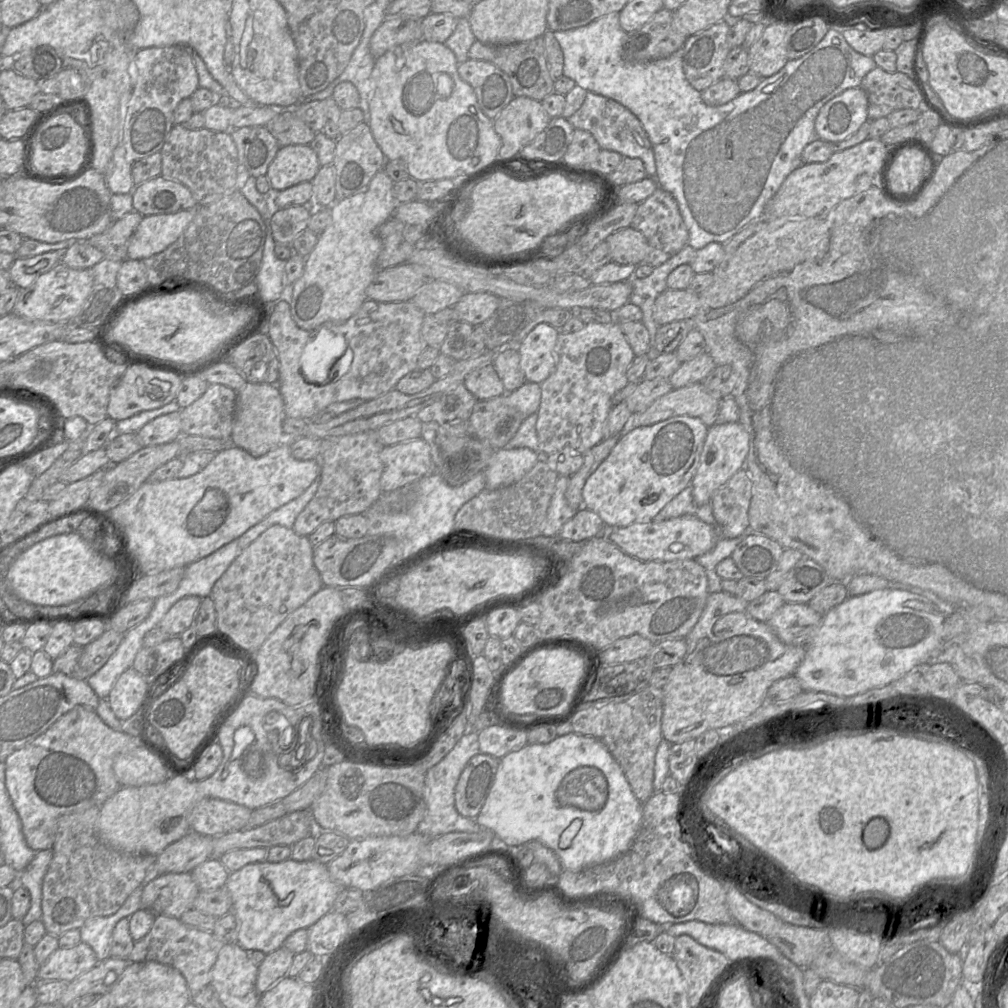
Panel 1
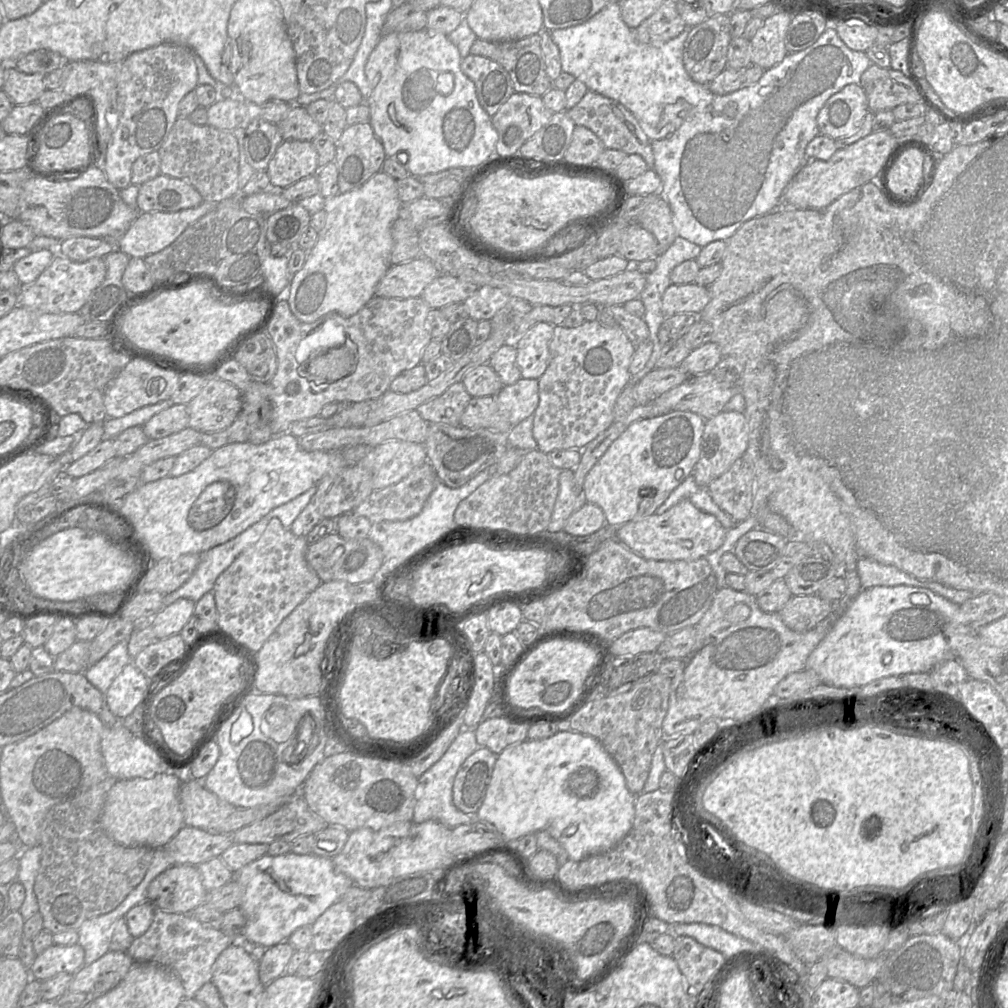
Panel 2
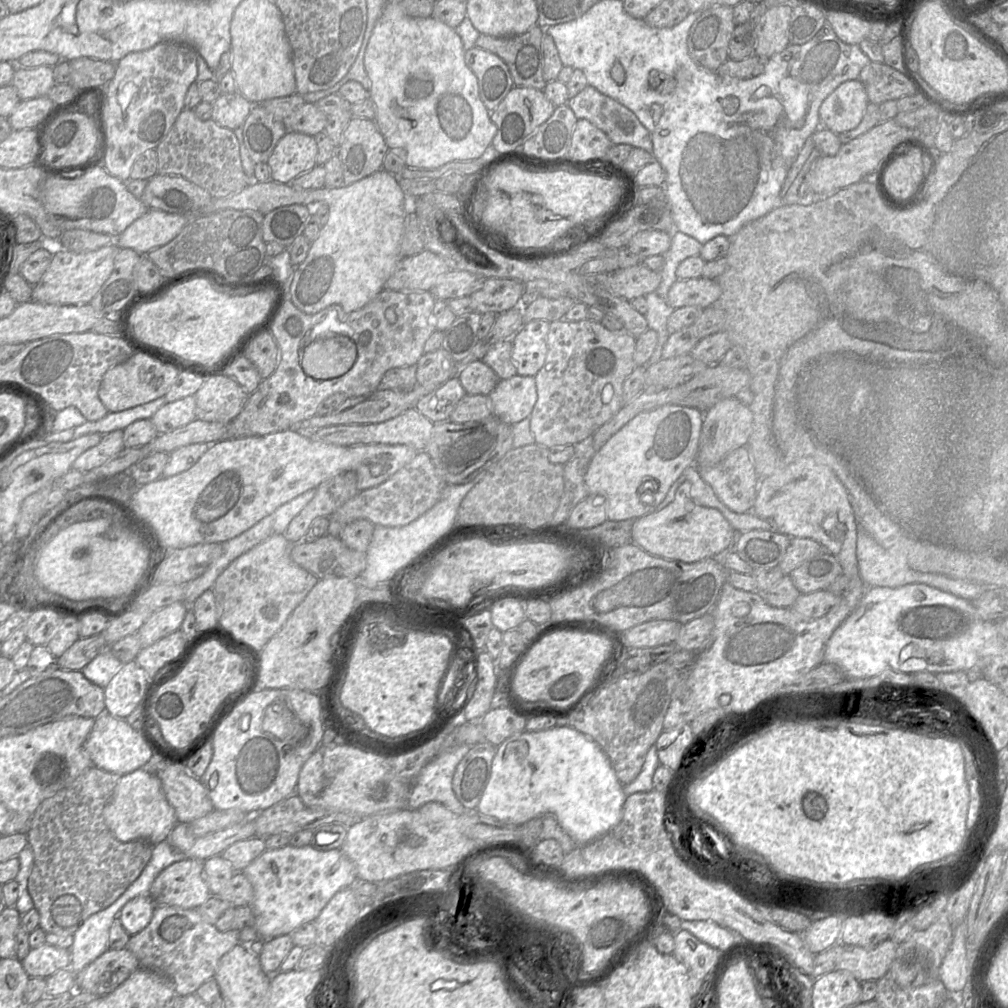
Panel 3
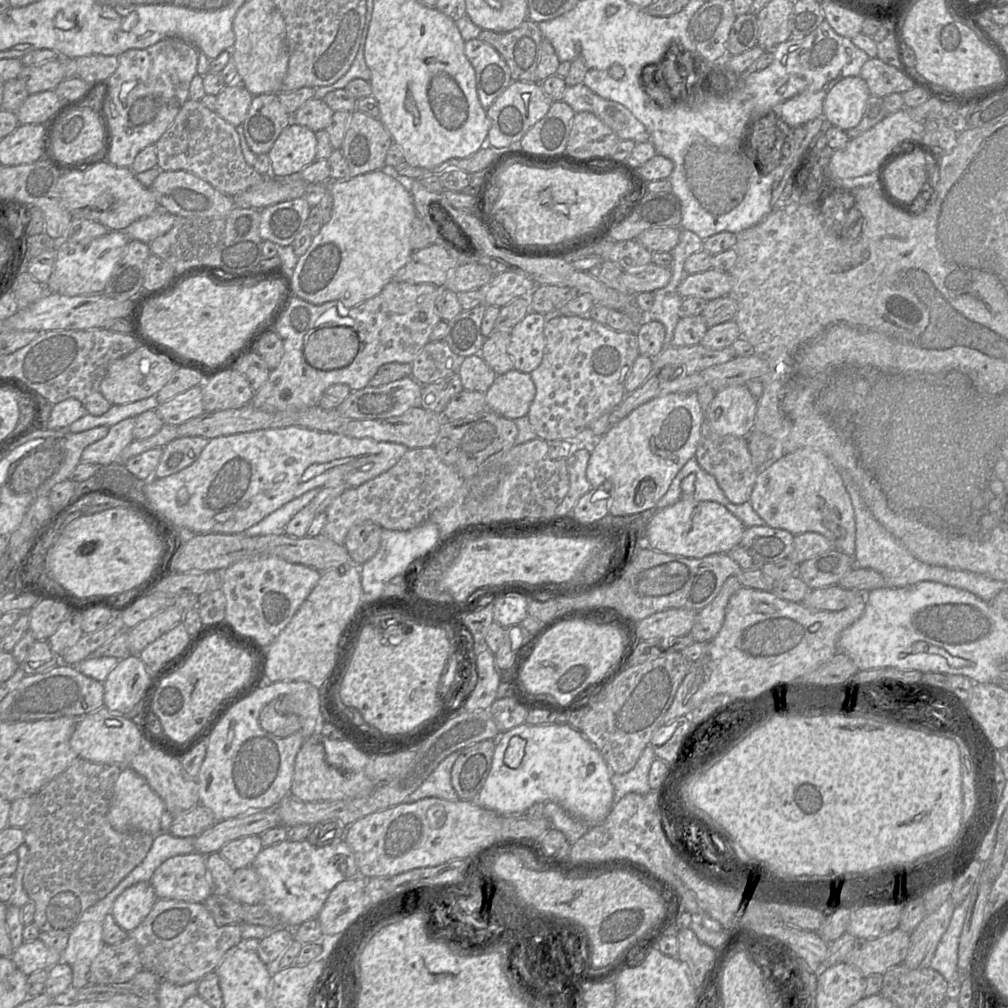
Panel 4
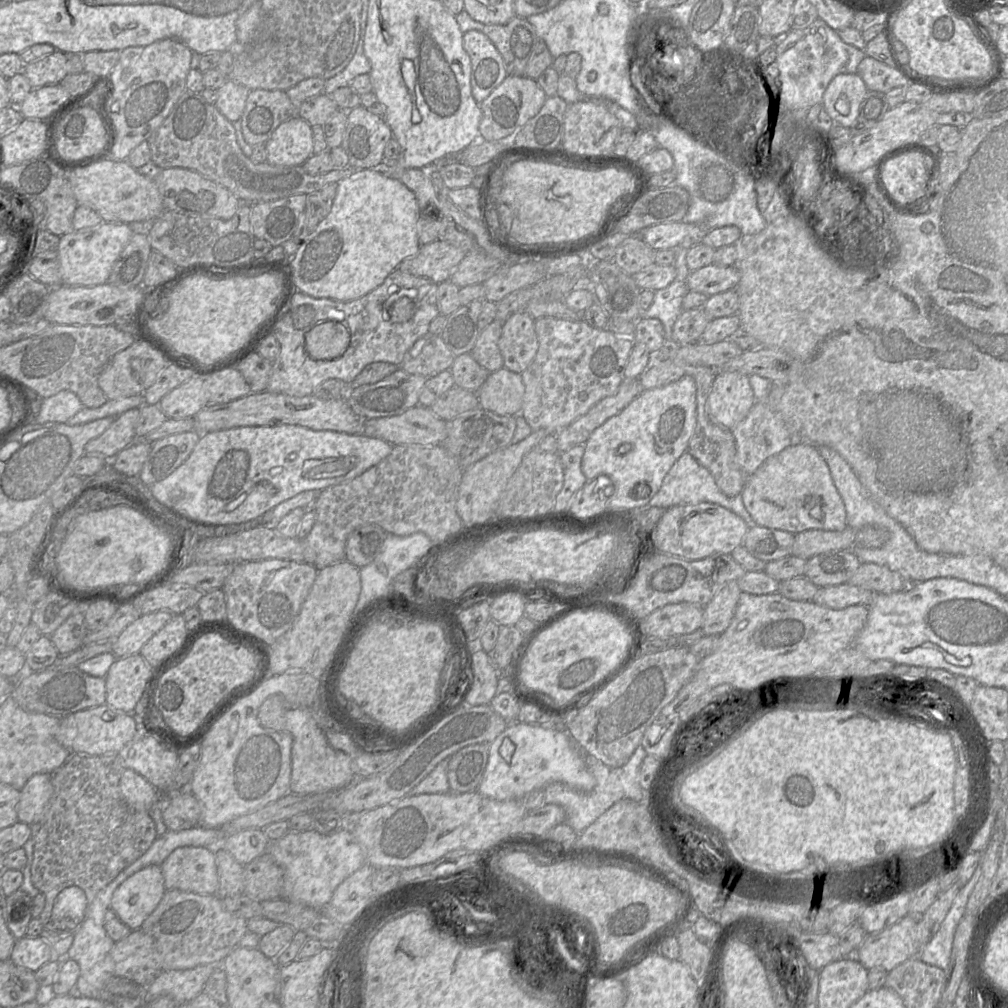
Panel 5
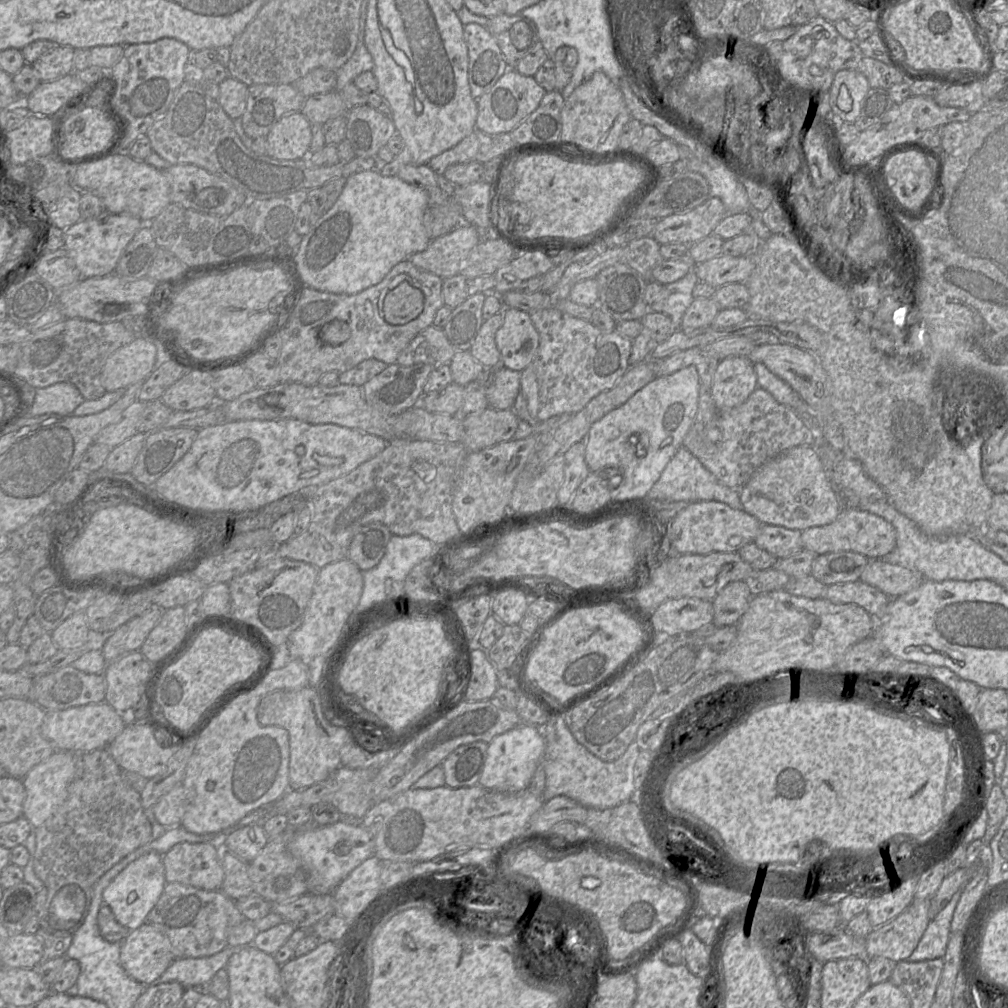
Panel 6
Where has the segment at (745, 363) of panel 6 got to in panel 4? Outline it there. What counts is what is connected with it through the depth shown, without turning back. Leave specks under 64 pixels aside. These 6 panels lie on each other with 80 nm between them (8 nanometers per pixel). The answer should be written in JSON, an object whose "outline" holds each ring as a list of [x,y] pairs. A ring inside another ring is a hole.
{"outline":[[[746,385],[729,386],[716,392],[708,408],[711,429],[720,436],[746,438],[754,425],[757,399]]]}

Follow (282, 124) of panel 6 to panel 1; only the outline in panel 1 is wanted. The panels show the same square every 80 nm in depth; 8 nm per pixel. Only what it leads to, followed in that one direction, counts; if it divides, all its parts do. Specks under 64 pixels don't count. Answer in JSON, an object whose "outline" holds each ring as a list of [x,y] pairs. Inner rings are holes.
{"outline":[[[310,145],[280,147],[266,176],[272,192],[279,192],[301,182],[311,182],[320,168]]]}

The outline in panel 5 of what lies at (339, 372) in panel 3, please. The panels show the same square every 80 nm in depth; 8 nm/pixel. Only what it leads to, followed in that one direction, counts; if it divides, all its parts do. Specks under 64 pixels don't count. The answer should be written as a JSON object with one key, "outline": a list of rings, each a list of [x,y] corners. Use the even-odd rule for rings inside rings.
{"outline":[[[326,321],[306,333],[305,348],[314,360],[334,360],[350,345],[349,329],[341,322]]]}

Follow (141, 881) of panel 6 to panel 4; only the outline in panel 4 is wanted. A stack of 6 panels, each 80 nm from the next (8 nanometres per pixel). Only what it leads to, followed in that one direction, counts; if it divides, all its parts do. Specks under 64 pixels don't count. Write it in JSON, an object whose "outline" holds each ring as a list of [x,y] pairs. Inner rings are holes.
{"outline":[[[139,882],[116,898],[110,914],[130,936],[151,912],[156,900],[150,882]]]}

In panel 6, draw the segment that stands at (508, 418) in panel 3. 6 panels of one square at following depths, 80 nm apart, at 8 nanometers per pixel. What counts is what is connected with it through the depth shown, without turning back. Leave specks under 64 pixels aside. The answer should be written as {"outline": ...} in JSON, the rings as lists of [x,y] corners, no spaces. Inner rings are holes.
{"outline":[[[498,366],[494,369],[492,381],[486,389],[489,407],[498,410],[512,409],[521,390],[521,372]]]}

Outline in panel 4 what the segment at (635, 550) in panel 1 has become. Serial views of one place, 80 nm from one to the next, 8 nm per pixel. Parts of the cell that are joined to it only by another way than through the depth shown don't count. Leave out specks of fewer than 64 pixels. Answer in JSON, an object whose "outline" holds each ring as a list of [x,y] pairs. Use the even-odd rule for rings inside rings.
{"outline":[[[695,475],[681,483],[681,498],[673,505],[656,511],[647,524],[644,545],[659,552],[686,558],[728,554],[740,545],[746,527],[728,509],[717,502],[694,499]]]}

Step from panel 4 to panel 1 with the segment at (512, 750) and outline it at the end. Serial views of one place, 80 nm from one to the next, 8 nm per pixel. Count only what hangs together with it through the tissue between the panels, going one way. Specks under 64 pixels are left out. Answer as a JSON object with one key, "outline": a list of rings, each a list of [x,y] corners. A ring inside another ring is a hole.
{"outline":[[[572,732],[547,744],[527,744],[501,758],[487,799],[475,821],[483,830],[492,831],[500,842],[510,846],[537,840],[556,853],[562,871],[580,871],[610,861],[630,848],[640,829],[642,806],[607,747],[598,739]]]}

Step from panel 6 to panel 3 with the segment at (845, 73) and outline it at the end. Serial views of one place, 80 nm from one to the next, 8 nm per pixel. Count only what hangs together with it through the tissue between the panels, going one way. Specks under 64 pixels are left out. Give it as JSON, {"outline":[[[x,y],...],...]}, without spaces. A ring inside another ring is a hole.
{"outline":[[[858,80],[840,84],[821,104],[820,127],[836,134],[856,128],[869,104],[864,85]]]}

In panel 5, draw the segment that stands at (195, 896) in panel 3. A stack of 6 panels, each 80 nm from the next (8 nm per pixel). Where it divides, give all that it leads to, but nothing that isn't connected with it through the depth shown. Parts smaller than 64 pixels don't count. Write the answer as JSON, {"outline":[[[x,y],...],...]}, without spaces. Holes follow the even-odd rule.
{"outline":[[[206,846],[178,847],[161,864],[166,890],[217,895],[216,855]]]}

